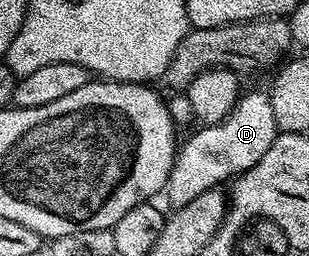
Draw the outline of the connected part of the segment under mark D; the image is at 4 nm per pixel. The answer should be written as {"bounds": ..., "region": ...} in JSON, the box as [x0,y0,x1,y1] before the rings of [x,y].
{"bounds":[166,91,278,207],"region":[[[264,91],[245,92],[230,111],[230,115],[226,115],[226,119],[197,130],[197,133],[189,135],[185,145],[183,142],[179,146],[176,162],[172,164],[168,176],[166,194],[168,193],[169,199],[173,201],[171,204],[176,207],[198,199],[202,191],[223,186],[254,167],[254,163],[258,163],[258,159],[262,159],[262,155],[270,151],[270,143],[274,143],[278,132],[274,123],[274,107],[270,105],[268,93]]]}

